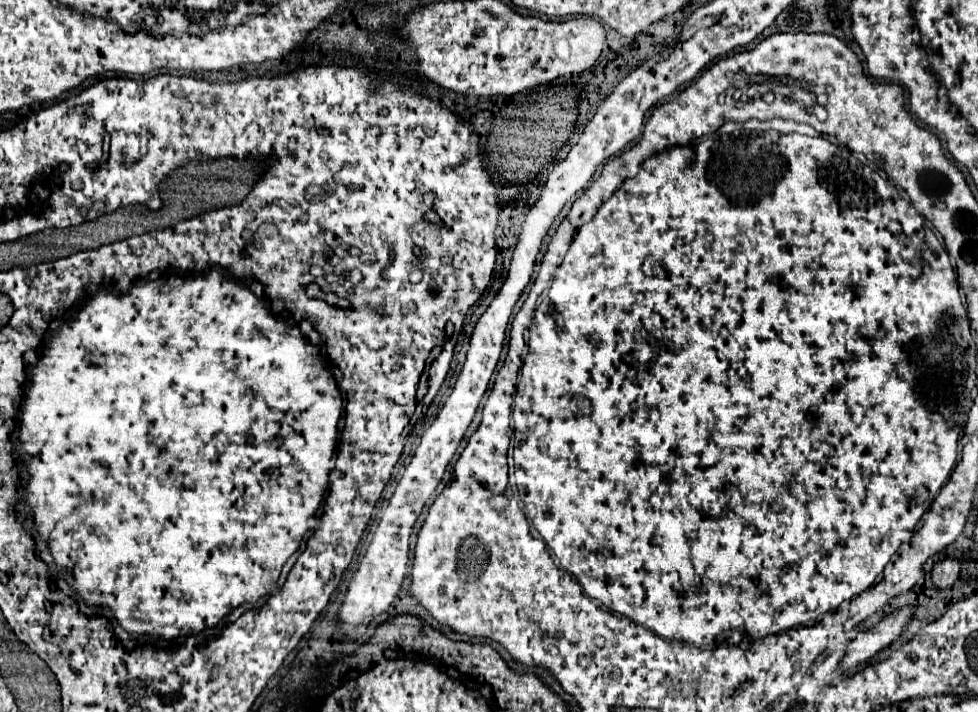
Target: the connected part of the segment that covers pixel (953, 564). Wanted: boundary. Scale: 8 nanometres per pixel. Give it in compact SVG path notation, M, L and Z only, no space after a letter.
M944 558L942 562L938 562L934 566L932 580L938 588L946 588L958 580L958 574L960 574L960 562L952 560L952 558Z

